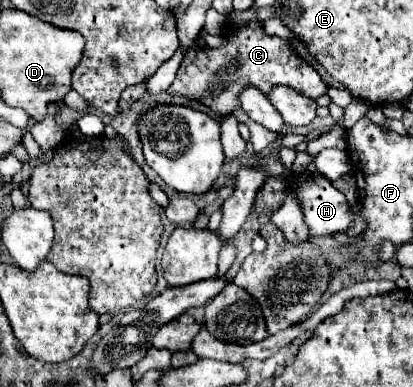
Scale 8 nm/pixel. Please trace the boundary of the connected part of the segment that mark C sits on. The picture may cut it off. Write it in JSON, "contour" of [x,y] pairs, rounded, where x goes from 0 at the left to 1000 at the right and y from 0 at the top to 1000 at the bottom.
{"contour":[[[552,44],[542,59],[538,96],[542,96],[542,111],[523,127],[460,121],[450,132],[441,168],[426,189],[426,204],[407,225],[412,245],[475,256],[538,302],[552,302],[567,282],[581,276],[576,251],[591,220],[620,220],[620,230],[630,230],[639,245],[649,245],[663,220],[707,225],[726,245],[751,251],[751,256],[789,245],[794,220],[780,209],[765,178],[746,168],[736,152],[726,152],[692,101],[644,90],[639,59],[600,54],[571,70],[562,49]]]}

